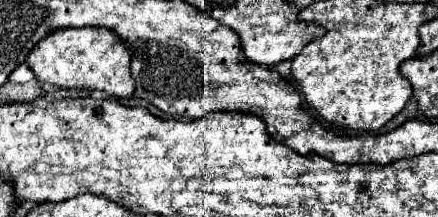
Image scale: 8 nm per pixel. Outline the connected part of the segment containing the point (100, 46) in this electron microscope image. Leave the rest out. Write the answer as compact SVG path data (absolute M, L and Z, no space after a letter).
M79 27L79 29L57 29L43 37L33 51L29 53L29 67L33 69L35 77L41 83L51 83L63 89L95 89L95 91L105 91L107 97L115 99L129 99L135 91L135 81L131 77L131 49L117 37L115 31L107 27Z

